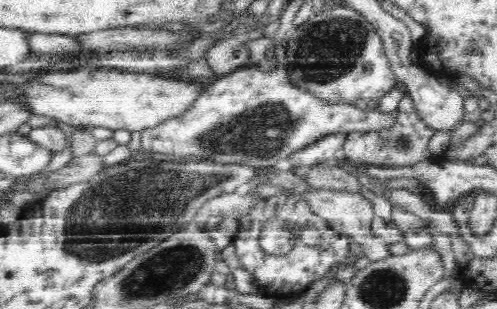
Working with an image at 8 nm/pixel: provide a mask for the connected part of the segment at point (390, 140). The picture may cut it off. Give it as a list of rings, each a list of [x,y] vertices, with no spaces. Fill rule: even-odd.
[[[405,95],[399,103],[399,122],[394,129],[380,132],[351,133],[344,143],[341,154],[360,162],[370,162],[376,164],[414,164],[422,160],[431,159],[428,151],[428,142],[434,135],[434,131],[420,121],[410,97]]]

